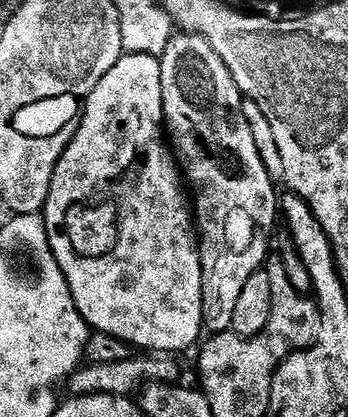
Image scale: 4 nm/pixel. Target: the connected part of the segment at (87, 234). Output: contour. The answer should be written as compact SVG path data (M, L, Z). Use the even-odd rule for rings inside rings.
M146 54L121 56L114 70L110 70L110 74L106 74L106 78L102 78L102 82L98 82L98 86L94 86L87 100L83 101L80 125L70 146L66 146L62 158L56 163L50 182L50 194L44 203L42 215L44 229L48 231L52 259L56 261L56 267L60 272L66 274L66 282L70 286L74 306L78 306L78 314L82 314L82 318L92 332L105 332L114 338L124 340L133 349L147 350L152 354L181 354L180 352L186 351L199 338L204 319L202 318L202 262L198 229L194 223L194 212L190 207L189 197L182 187L182 173L178 167L178 161L166 147L162 70L157 57Z

